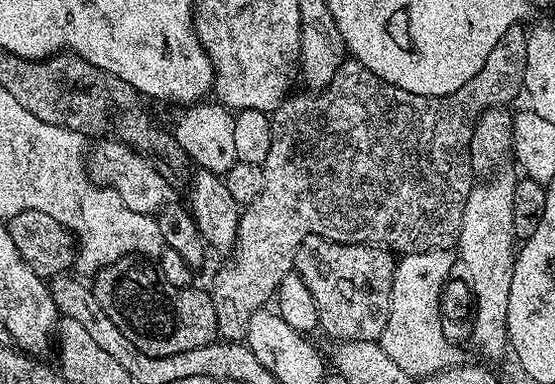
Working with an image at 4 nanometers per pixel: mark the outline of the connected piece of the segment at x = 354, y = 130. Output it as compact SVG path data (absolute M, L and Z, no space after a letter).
M518 26L507 30L491 54L487 54L487 62L483 62L483 70L471 78L459 90L455 90L446 96L424 96L423 94L411 94L407 90L399 90L399 86L391 86L391 82L383 82L367 66L363 66L357 60L346 58L339 66L335 78L326 88L306 91L306 96L290 94L269 116L271 126L271 150L267 150L267 158L263 165L263 194L255 198L255 202L244 205L241 221L237 227L237 243L231 249L233 265L230 268L221 268L213 276L213 288L211 295L215 302L215 318L217 319L217 334L222 341L237 342L242 339L247 330L247 322L251 314L262 311L265 304L270 303L271 297L276 293L279 282L294 271L293 259L297 256L299 246L303 238L308 236L322 236L331 242L340 244L367 244L380 246L386 250L392 250L397 254L408 254L410 252L430 252L431 250L452 249L461 236L461 223L463 222L463 206L469 197L469 191L475 183L475 173L469 161L469 143L475 122L489 108L500 108L512 105L512 100L522 91L524 82L524 67L527 66L527 32L524 27Z

